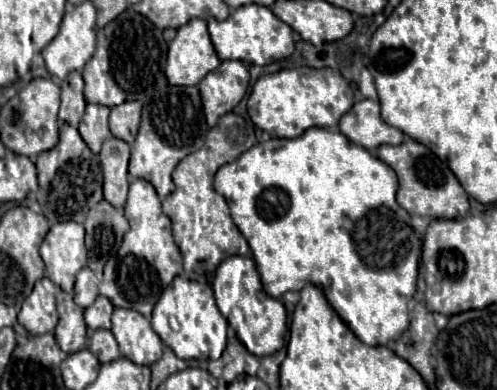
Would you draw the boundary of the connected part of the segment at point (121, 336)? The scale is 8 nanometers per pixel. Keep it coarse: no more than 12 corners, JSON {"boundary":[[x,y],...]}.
{"boundary":[[114,309],[112,333],[124,357],[152,365],[162,339],[142,313]]}

